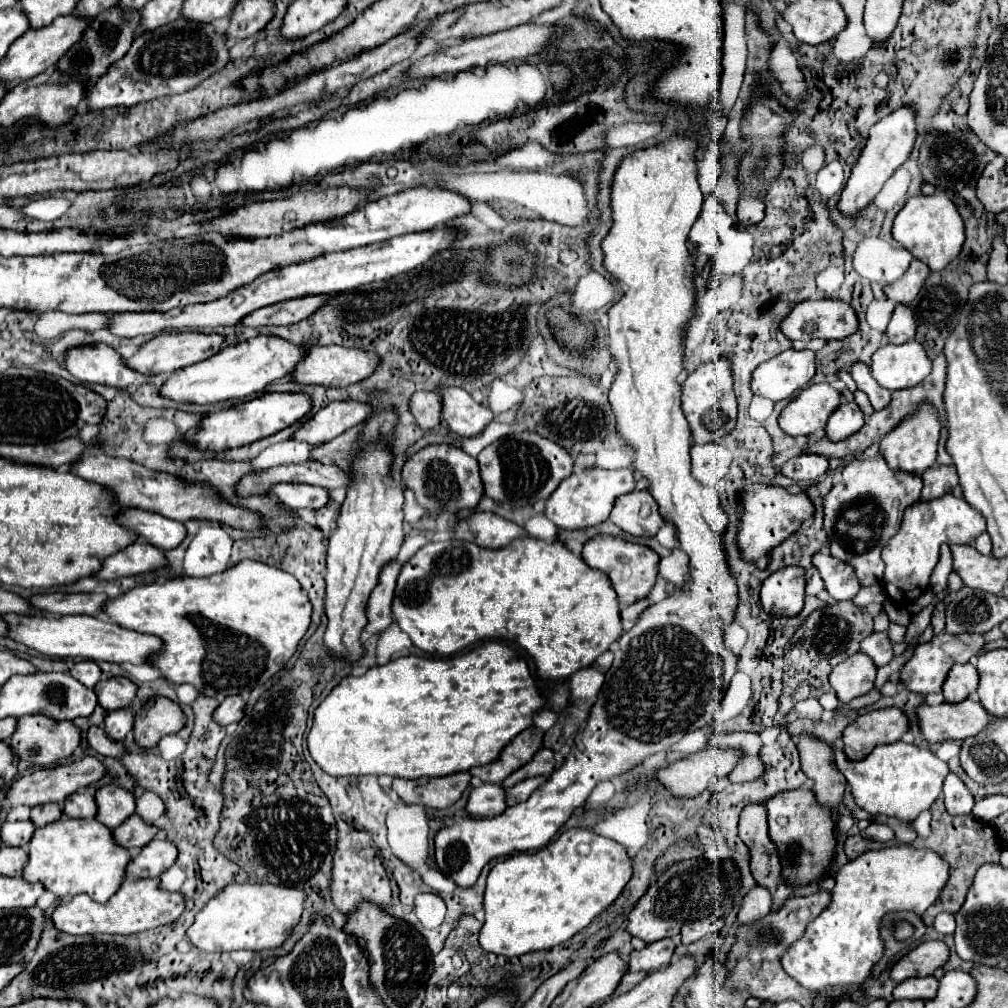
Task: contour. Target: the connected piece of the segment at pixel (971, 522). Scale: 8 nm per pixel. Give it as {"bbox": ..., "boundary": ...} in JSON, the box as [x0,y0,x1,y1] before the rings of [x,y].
{"bbox":[883,494,985,602],"boundary":[[[945,494],[945,496],[929,500],[929,502],[915,502],[903,514],[903,522],[901,522],[899,532],[883,548],[883,562],[887,564],[887,568],[885,568],[885,592],[887,592],[887,596],[893,602],[907,602],[911,598],[921,596],[929,588],[929,576],[939,560],[941,544],[973,544],[977,540],[977,536],[983,532],[985,532],[985,518],[981,516],[979,510],[971,508],[965,502],[965,498],[955,498],[953,494]]]}

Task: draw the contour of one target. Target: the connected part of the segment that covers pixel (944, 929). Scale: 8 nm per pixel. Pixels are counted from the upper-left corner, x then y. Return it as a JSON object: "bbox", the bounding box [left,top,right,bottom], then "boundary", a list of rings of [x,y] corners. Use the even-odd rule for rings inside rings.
{"bbox":[933,912,955,934],"boundary":[[[949,912],[939,914],[939,916],[935,918],[935,924],[933,924],[933,926],[935,926],[937,932],[941,932],[941,934],[953,934],[953,932],[955,932],[955,918],[953,918],[953,914],[949,914]]]}

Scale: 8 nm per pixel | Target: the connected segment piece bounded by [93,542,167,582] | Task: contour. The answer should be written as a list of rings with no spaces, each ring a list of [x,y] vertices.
[[[135,542],[135,544],[129,544],[127,548],[111,554],[107,560],[103,560],[103,568],[99,572],[95,572],[93,578],[111,582],[119,576],[133,576],[133,574],[149,572],[149,570],[161,568],[165,564],[167,564],[167,560],[159,548],[155,548],[151,544]]]

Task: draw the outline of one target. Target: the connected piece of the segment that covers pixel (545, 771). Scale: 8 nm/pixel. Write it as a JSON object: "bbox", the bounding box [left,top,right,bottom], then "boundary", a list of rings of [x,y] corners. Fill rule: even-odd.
{"bbox":[503,748,555,788],"boundary":[[[541,748],[541,750],[531,758],[531,762],[523,764],[523,766],[517,768],[511,776],[507,776],[507,780],[503,780],[503,788],[511,788],[511,786],[515,786],[517,782],[521,782],[521,780],[525,780],[525,778],[531,778],[531,776],[549,776],[553,770],[555,770],[553,752],[547,750],[547,748]]]}

